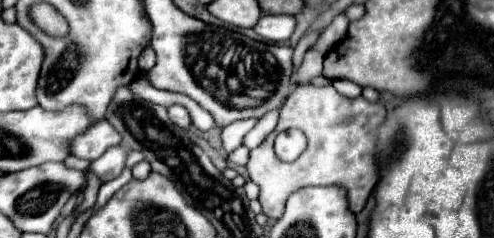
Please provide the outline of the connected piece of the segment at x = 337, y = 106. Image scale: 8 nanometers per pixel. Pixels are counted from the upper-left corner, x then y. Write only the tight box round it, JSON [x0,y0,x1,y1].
[246,82,386,218]

